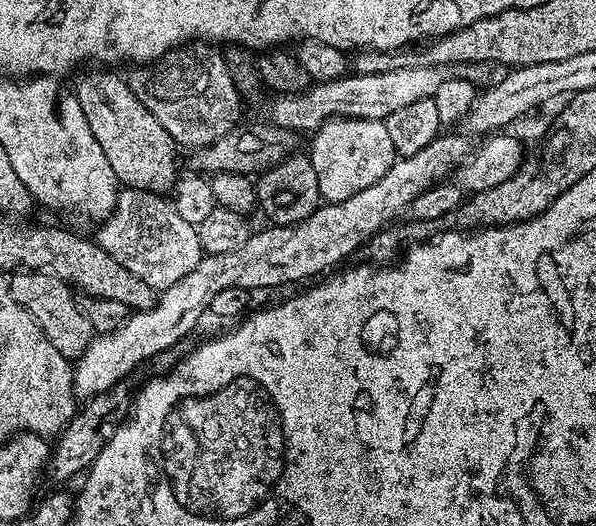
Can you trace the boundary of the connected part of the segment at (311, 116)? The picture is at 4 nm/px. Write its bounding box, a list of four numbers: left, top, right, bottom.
[270,62,492,133]

